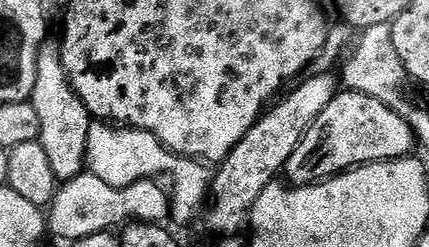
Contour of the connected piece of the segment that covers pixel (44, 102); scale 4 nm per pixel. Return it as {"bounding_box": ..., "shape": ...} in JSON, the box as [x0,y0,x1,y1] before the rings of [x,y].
{"bounding_box":[30,41,94,181],"shape":[[[46,41],[40,46],[38,77],[30,102],[34,105],[38,122],[42,125],[38,142],[46,149],[50,167],[54,169],[57,180],[67,181],[85,174],[88,161],[86,141],[94,120],[78,93],[72,88],[72,80],[69,79],[60,56],[60,43],[52,42]]]}

